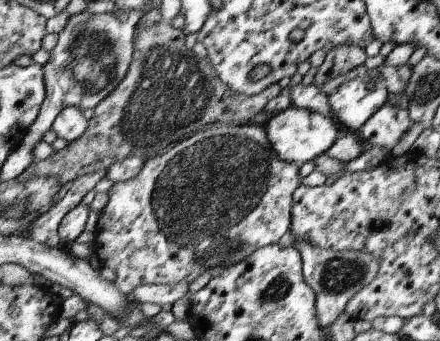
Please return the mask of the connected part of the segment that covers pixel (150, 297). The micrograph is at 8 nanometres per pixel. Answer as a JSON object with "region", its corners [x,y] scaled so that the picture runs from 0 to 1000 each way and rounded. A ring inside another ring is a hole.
{"region":[[[407,824],[393,836],[316,836],[298,865],[293,883],[302,889],[352,889],[352,894],[393,894],[402,877],[416,877],[425,859],[430,824]]]}

